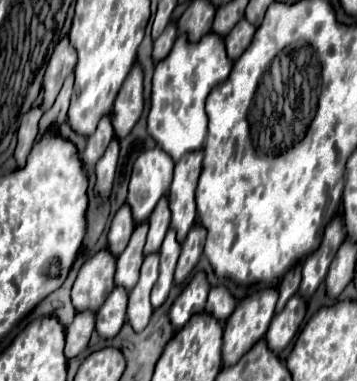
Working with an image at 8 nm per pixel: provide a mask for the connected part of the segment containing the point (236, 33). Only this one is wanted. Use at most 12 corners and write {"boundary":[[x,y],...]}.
{"boundary":[[246,19],[224,37],[232,61],[246,51],[256,27]]}

